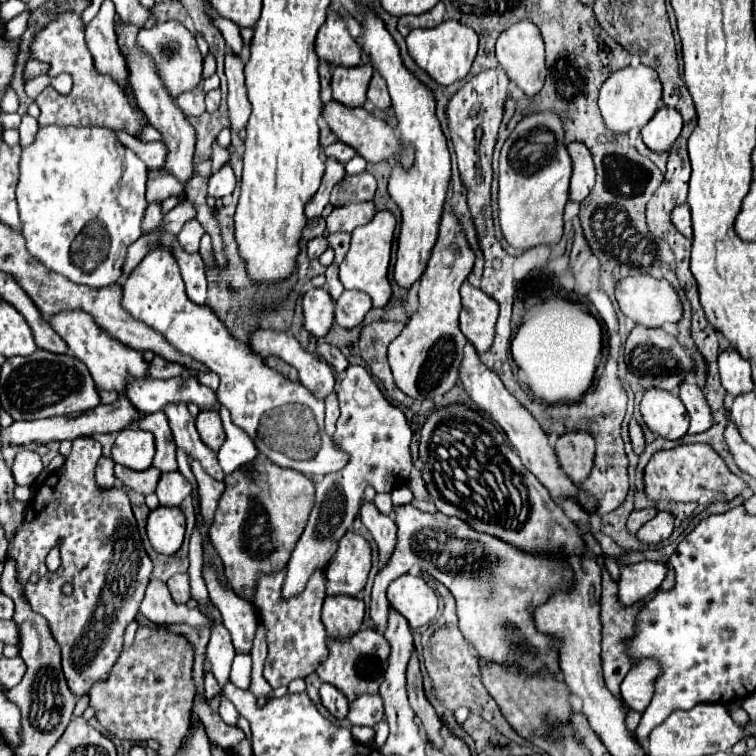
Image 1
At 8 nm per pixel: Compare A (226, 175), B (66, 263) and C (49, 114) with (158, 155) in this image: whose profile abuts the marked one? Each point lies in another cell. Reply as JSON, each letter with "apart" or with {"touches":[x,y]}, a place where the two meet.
{"A":"apart","B":{"touches":[131,150]},"C":{"touches":[127,133]}}

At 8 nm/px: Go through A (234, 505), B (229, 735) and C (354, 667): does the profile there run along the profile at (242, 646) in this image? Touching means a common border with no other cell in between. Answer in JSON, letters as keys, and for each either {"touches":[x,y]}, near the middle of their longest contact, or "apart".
{"A":{"touches":[235,592]},"B":"apart","C":"apart"}

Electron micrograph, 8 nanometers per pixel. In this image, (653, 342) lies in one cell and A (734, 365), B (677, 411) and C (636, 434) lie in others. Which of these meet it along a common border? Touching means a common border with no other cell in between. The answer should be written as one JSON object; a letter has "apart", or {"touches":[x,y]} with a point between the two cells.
{"A":"apart","B":{"touches":[662,389]},"C":"apart"}

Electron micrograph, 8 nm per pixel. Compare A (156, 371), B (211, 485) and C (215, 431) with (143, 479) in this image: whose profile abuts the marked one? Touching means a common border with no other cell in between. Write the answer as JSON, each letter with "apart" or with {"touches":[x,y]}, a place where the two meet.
{"A":"apart","B":"apart","C":"apart"}

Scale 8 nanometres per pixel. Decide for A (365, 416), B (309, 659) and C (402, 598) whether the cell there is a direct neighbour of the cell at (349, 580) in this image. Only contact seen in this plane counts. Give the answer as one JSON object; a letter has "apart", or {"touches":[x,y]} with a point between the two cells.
{"A":{"touches":[336,550]},"B":{"touches":[325,584]},"C":"apart"}

